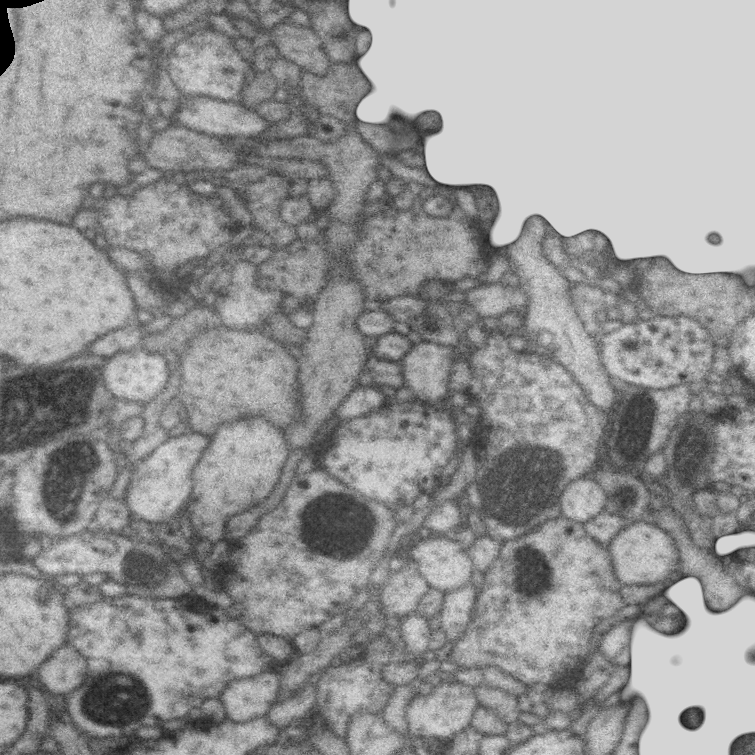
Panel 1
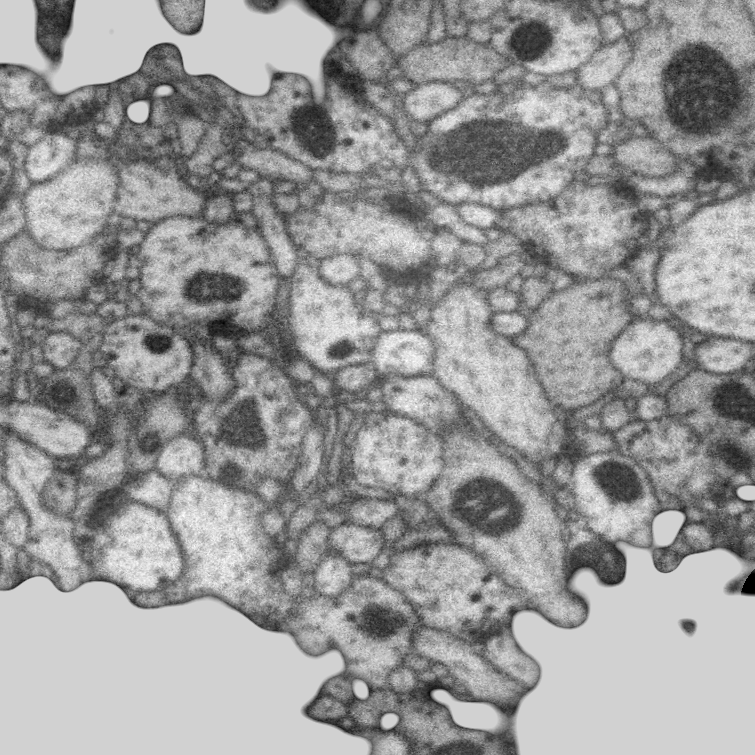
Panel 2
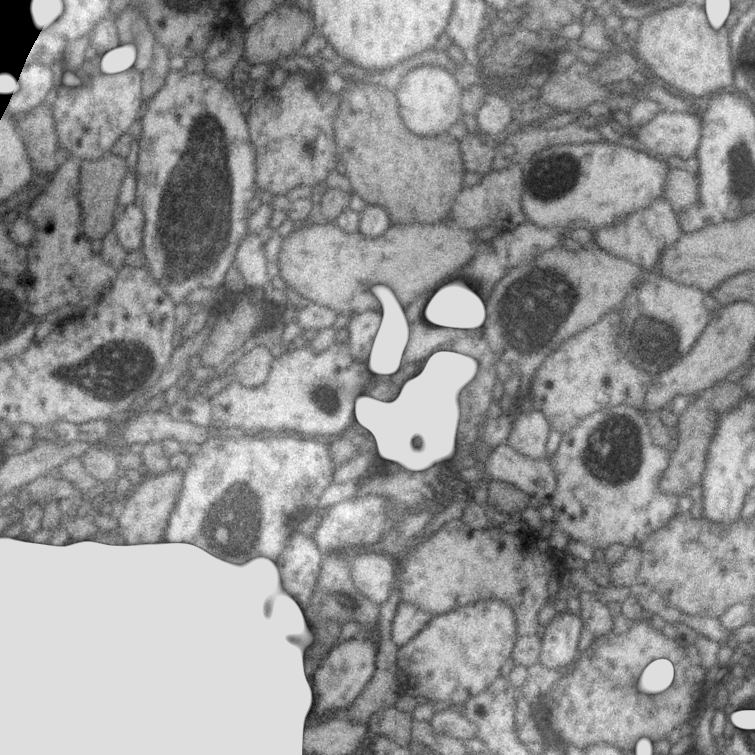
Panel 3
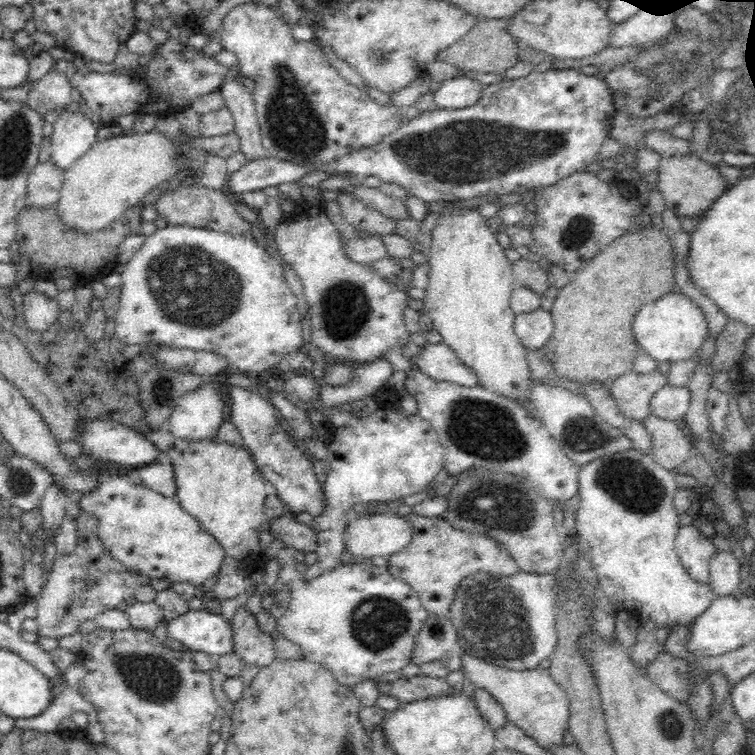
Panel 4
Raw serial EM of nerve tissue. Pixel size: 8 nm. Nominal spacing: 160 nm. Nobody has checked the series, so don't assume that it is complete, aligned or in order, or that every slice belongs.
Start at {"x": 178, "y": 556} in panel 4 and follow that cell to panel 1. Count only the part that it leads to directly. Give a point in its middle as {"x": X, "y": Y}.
{"x": 643, "y": 553}

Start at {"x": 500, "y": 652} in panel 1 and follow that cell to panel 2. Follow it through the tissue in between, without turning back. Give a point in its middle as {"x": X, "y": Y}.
{"x": 232, "y": 568}

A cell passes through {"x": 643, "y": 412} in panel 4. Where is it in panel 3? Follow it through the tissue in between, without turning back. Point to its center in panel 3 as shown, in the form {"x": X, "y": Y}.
{"x": 478, "y": 157}

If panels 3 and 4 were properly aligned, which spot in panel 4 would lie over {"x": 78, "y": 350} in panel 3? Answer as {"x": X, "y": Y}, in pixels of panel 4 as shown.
{"x": 311, "y": 84}

